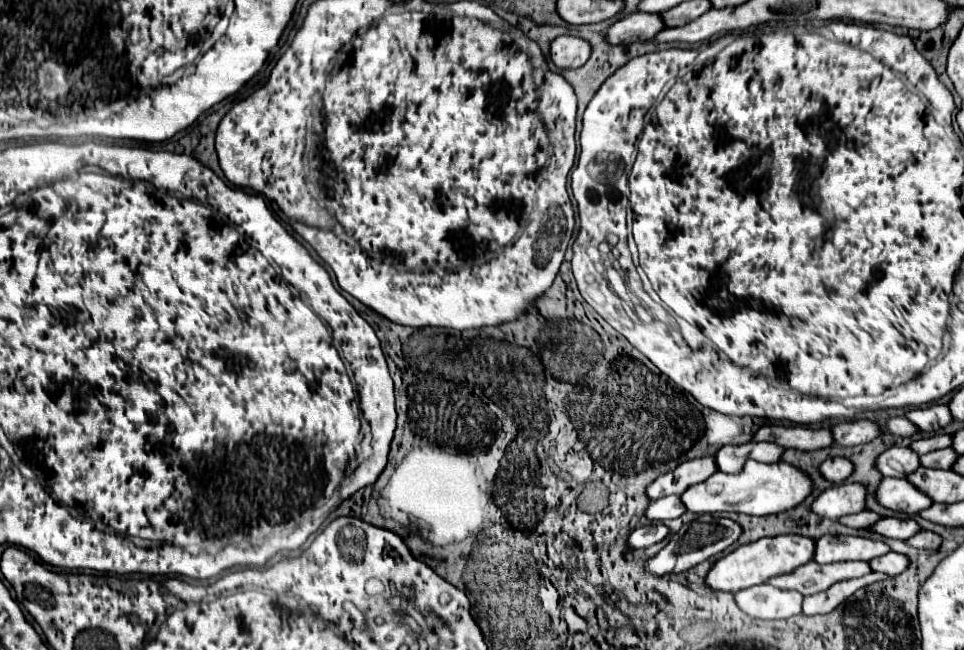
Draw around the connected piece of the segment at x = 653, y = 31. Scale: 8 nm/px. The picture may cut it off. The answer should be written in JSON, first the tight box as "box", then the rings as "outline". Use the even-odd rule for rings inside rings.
{"box":[606,13,666,45],"outline":[[[634,13],[608,29],[606,39],[612,45],[634,43],[634,41],[652,41],[660,31],[666,29],[666,23],[658,13]]]}

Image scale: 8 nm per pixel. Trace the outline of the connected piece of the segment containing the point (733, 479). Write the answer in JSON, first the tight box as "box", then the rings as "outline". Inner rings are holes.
{"box":[682,461,814,515],"outline":[[[746,461],[744,469],[736,475],[726,475],[722,471],[710,475],[706,481],[692,485],[682,493],[682,503],[692,513],[724,513],[724,511],[736,511],[746,515],[772,515],[782,513],[788,509],[798,507],[804,503],[814,491],[812,477],[790,463],[778,461],[778,463],[760,463],[760,461]]]}

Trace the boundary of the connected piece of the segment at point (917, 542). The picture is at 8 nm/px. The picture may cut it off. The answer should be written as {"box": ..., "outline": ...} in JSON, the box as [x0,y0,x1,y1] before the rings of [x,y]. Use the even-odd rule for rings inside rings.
{"box":[908,531,944,551],"outline":[[[922,531],[922,533],[908,539],[908,543],[912,547],[916,547],[916,549],[932,549],[932,551],[936,551],[942,545],[942,541],[944,539],[938,533],[932,533],[932,531]]]}

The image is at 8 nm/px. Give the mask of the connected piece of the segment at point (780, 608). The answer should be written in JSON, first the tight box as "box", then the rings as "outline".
{"box":[736,583,802,619],"outline":[[[768,583],[736,593],[738,607],[756,619],[788,619],[802,613],[802,593],[782,591]]]}

